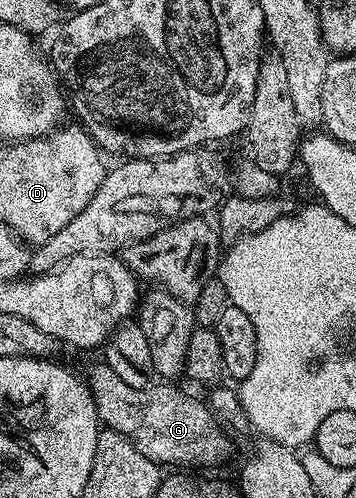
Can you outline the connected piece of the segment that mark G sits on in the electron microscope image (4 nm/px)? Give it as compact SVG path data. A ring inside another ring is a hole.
M104 362L93 364L87 372L87 383L97 411L98 421L104 427L123 434L133 443L135 450L147 458L151 458L157 465L165 464L221 464L229 456L229 440L221 433L222 425L215 419L212 411L204 403L184 396L177 388L172 388L169 382L152 382L143 389L127 386L119 378L111 366Z

